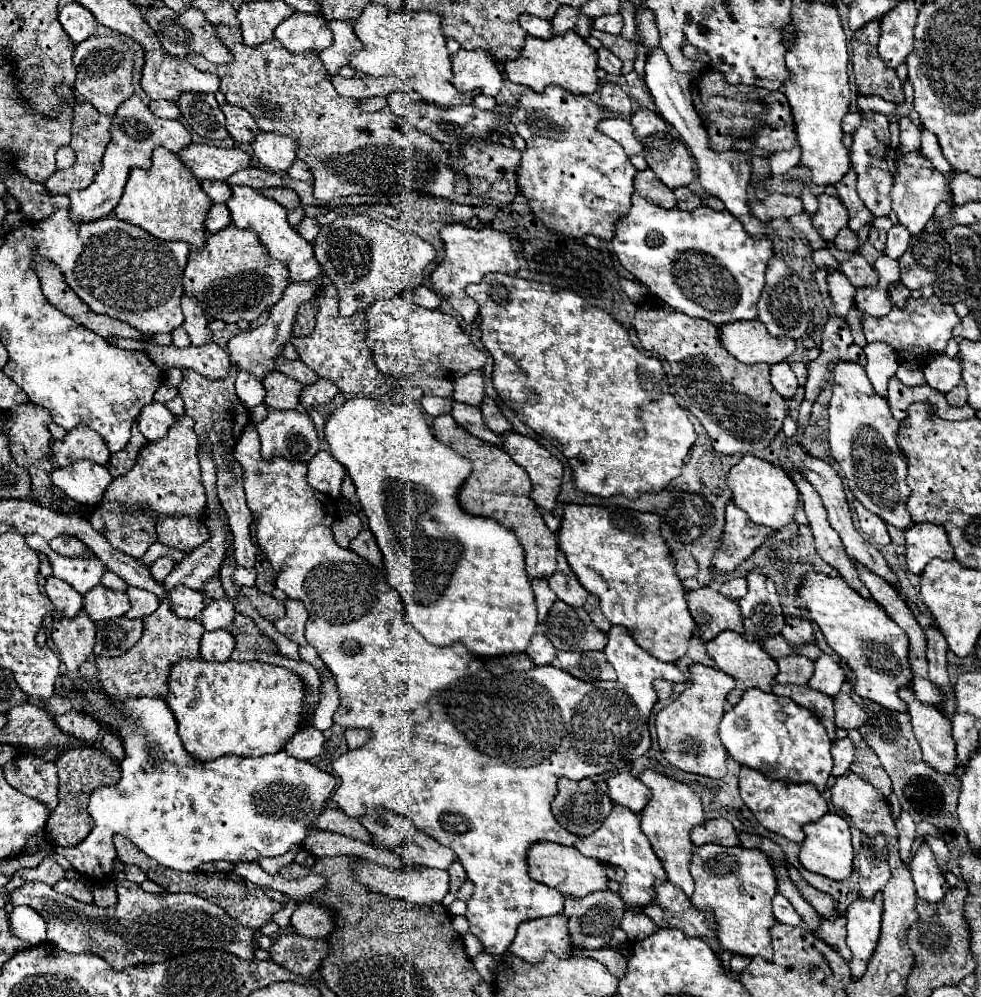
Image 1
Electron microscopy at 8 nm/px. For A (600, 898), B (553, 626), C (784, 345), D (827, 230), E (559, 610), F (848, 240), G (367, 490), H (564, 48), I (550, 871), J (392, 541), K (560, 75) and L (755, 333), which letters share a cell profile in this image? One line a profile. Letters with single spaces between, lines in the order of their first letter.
A
B E
C L
D
F
G J
H K
I

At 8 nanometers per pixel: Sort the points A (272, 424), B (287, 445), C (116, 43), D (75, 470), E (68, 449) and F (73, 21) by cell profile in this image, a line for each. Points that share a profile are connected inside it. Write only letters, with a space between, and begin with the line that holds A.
A B
C
D
E
F

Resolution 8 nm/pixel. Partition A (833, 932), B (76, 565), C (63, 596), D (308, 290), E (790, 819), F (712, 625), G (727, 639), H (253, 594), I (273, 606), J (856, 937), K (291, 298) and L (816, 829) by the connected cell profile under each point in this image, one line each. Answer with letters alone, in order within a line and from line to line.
A
B
C
D K
E
F
G
H I
J
L

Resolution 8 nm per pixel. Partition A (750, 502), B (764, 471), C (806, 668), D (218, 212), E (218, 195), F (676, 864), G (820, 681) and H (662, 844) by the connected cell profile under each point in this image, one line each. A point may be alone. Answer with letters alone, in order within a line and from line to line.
A B
C
D
E
F H
G

